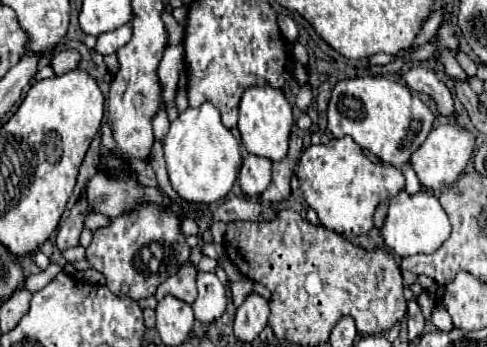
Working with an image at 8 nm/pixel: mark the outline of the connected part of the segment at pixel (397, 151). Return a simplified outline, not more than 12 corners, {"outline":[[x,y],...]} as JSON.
{"outline":[[384,76],[342,80],[328,130],[396,168],[434,112]]}

